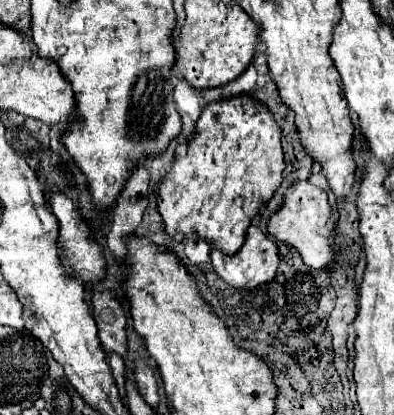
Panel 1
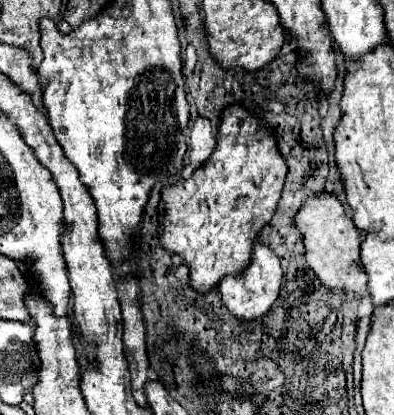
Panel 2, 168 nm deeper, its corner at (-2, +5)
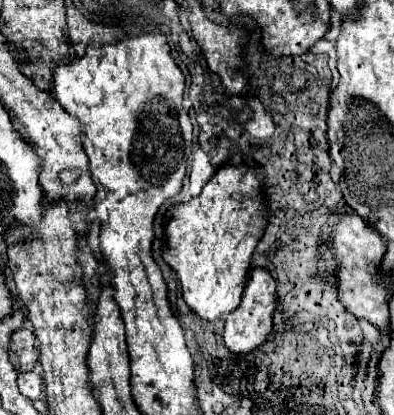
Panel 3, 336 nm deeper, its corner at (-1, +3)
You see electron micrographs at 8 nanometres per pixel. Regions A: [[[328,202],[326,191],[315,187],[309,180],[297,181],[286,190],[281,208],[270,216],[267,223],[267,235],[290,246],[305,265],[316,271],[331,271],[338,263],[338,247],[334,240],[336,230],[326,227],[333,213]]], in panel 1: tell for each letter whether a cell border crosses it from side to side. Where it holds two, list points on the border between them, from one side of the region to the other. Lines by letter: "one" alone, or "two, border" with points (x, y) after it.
A: one

